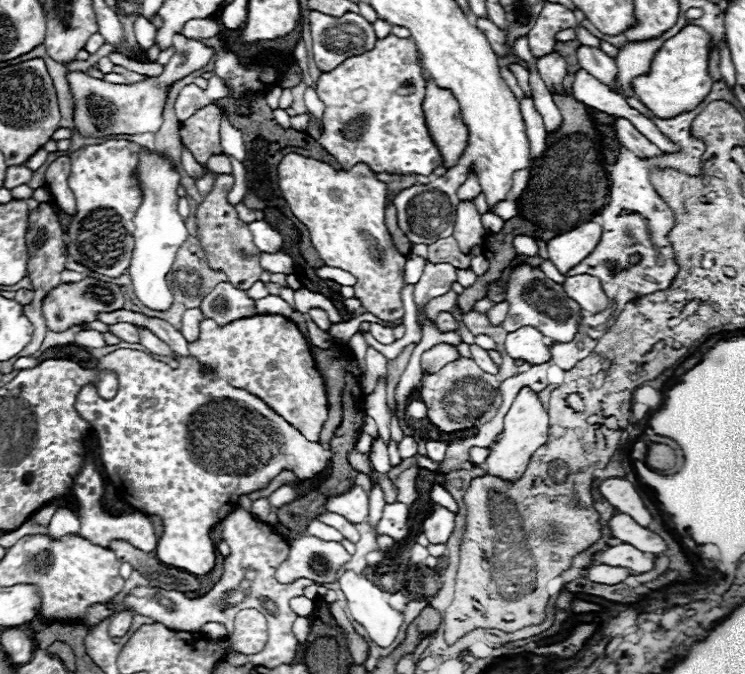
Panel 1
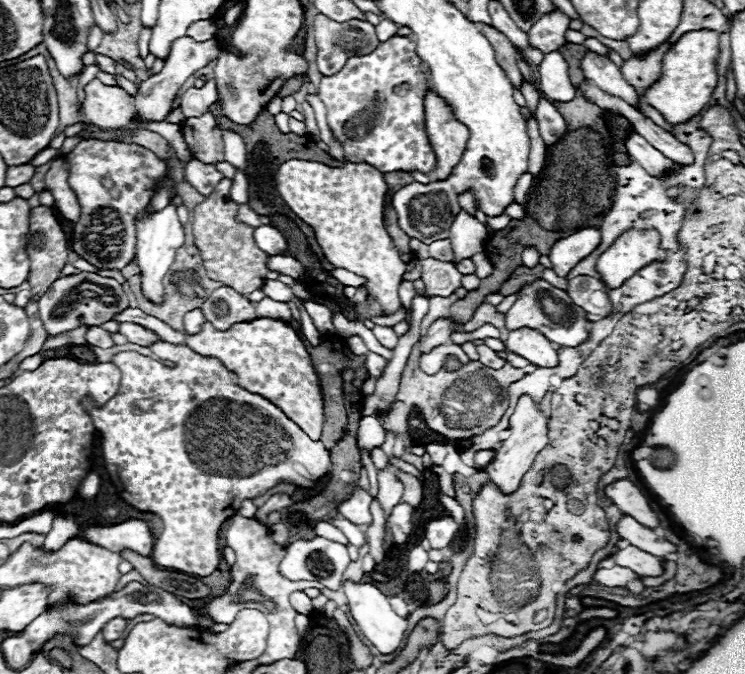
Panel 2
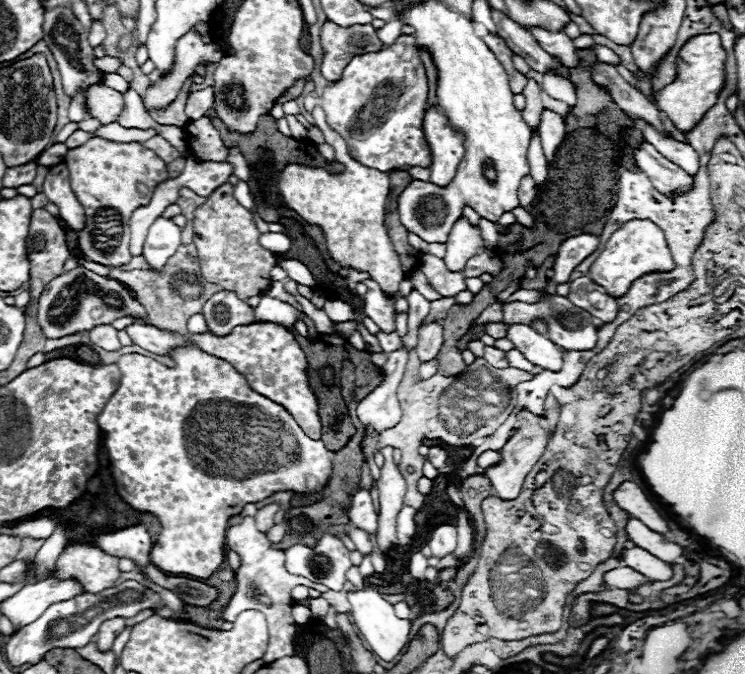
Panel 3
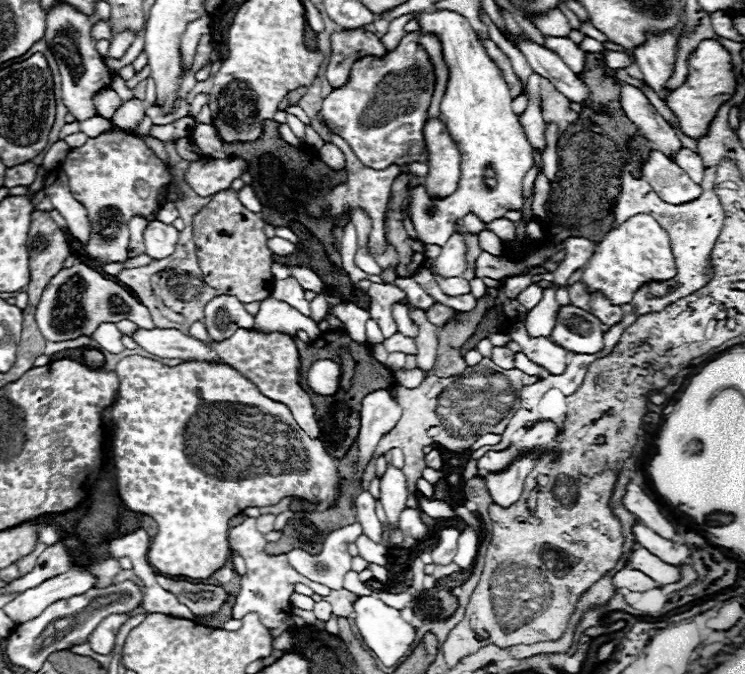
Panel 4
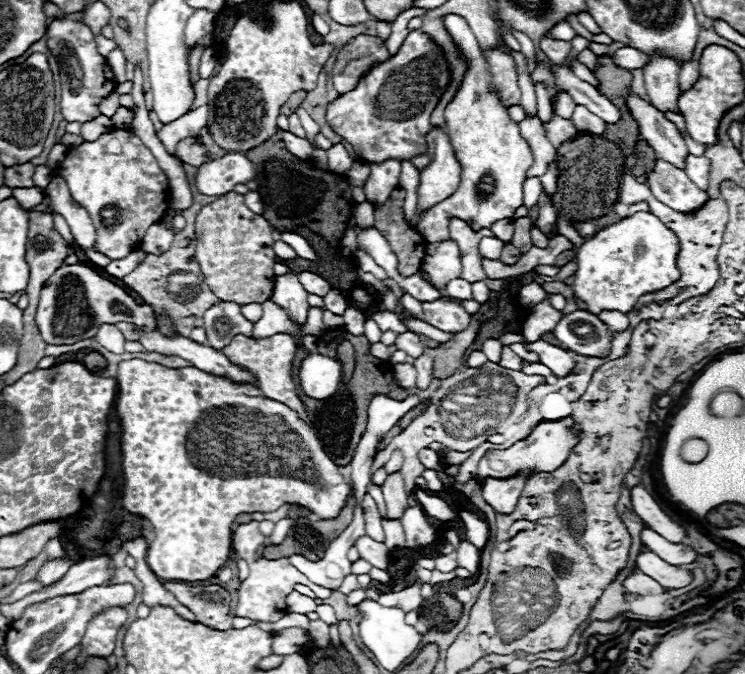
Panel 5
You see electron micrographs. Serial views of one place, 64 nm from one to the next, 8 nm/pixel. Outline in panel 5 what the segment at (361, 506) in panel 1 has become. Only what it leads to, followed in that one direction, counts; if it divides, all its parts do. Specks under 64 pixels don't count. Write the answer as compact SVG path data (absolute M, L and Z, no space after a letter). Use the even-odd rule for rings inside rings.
M366 494L364 498L364 520L366 520L366 534L376 540L376 542L384 542L386 536L384 536L384 528L382 528L382 518L380 518L380 512L376 508L376 502L372 496Z

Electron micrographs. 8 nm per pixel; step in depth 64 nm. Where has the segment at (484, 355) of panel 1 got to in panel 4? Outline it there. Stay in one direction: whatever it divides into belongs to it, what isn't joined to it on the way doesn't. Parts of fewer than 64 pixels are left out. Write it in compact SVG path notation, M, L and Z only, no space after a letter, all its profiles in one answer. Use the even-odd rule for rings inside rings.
M506 346L494 348L494 352L492 352L492 362L494 362L496 366L500 366L500 368L510 370L510 368L514 366L514 352L512 352L510 348L506 348Z

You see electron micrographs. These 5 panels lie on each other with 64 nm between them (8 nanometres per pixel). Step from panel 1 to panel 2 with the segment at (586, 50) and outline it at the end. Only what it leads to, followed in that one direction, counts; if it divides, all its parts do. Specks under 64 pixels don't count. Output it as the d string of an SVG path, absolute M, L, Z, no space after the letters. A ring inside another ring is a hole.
M588 52L582 60L582 68L584 68L584 74L588 80L592 80L598 88L602 88L604 92L608 92L610 96L616 96L616 98L622 98L624 102L628 102L630 106L638 108L640 102L644 102L638 92L634 90L634 86L630 86L622 72L618 70L618 66L604 58L604 56L598 56L594 52Z

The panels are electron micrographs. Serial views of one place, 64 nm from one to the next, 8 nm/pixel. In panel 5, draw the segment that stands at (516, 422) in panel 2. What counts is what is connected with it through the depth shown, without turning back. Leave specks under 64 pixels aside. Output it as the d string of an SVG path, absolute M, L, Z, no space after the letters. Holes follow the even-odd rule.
M514 476L514 478L508 478L508 480L488 478L482 484L484 500L498 514L512 514L516 504L518 504L518 498L522 494L524 482L526 482L526 476Z

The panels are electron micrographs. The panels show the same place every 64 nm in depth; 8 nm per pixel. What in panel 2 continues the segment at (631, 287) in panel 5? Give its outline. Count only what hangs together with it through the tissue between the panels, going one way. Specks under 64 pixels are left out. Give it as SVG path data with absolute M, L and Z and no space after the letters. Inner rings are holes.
M630 228L620 234L598 258L596 272L608 288L620 288L640 268L654 260L664 260L664 252L660 250L660 234L656 230Z

